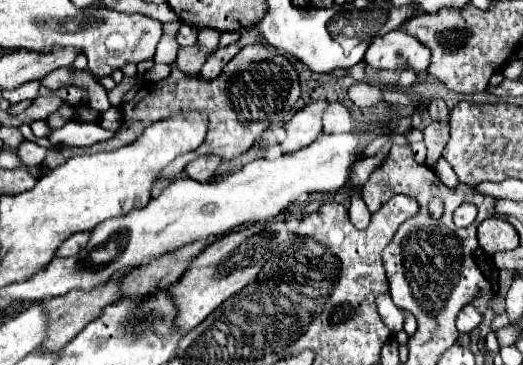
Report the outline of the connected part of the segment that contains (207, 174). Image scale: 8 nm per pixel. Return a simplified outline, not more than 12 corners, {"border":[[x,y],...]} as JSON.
{"border":[[196,157],[186,165],[188,177],[208,183],[224,159]]}

